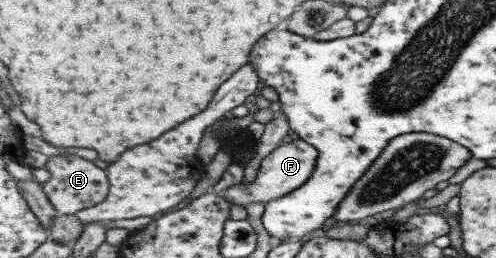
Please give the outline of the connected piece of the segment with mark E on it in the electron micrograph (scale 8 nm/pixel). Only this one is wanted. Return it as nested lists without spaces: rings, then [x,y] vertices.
[[[56,155],[50,157],[44,168],[51,174],[51,178],[41,185],[50,198],[51,205],[61,215],[75,215],[76,212],[102,204],[108,197],[110,177],[106,169],[95,166],[93,161],[77,155]]]

